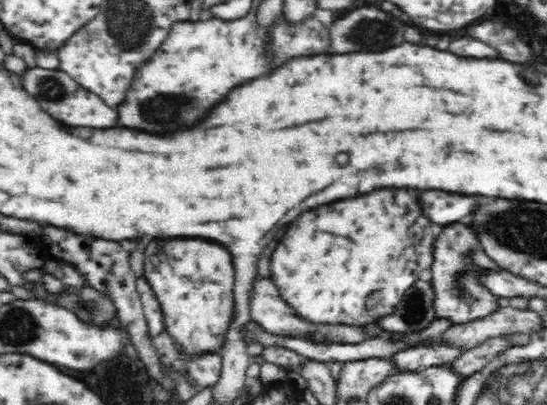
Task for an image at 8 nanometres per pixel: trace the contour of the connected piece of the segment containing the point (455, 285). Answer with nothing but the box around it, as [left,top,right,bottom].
[429,223,502,326]

